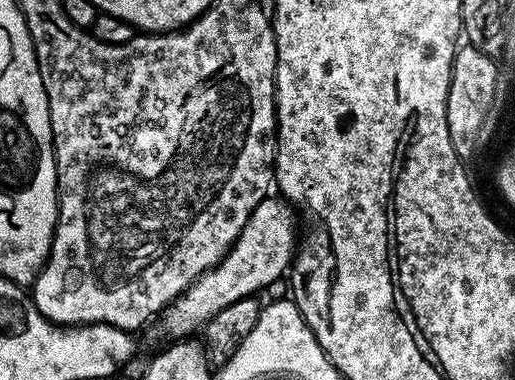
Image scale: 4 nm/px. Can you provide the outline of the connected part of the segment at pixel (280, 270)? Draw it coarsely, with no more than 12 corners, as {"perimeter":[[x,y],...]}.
{"perimeter":[[271,195],[226,258],[160,314],[186,339],[224,307],[285,278],[295,206]]}

